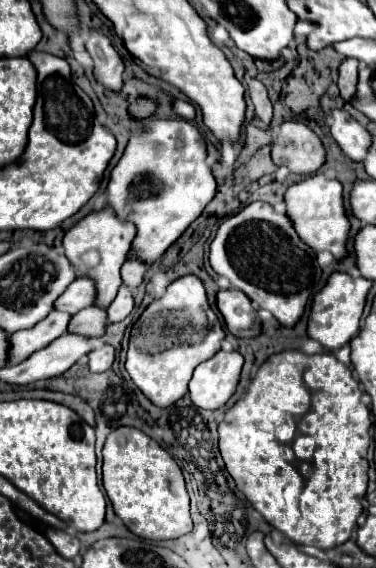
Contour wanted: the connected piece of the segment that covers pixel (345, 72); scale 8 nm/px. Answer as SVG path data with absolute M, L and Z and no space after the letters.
M345 58L343 64L339 66L339 78L337 86L341 90L343 100L351 102L355 92L357 92L357 62L353 58Z

